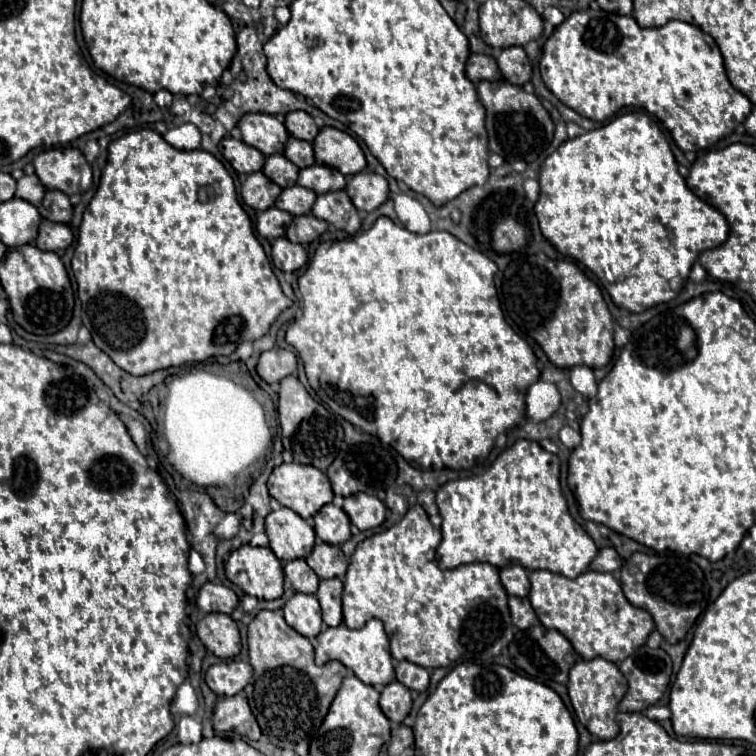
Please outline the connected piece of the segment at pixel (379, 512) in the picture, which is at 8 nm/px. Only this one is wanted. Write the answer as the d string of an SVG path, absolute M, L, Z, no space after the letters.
M358 492L354 496L344 498L342 508L348 514L348 518L352 520L352 524L358 526L360 530L380 526L384 522L384 516L386 516L384 502L380 502L376 496L364 494L364 492Z

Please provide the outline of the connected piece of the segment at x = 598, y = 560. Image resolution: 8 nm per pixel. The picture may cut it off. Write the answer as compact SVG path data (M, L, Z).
M602 548L598 556L590 562L590 570L598 572L616 572L622 566L622 558L616 554L614 548Z

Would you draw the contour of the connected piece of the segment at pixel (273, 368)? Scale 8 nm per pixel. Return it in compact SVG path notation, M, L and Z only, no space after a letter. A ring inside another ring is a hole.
M282 348L266 350L260 354L256 372L268 384L280 382L286 376L296 374L296 356L290 350L282 350Z

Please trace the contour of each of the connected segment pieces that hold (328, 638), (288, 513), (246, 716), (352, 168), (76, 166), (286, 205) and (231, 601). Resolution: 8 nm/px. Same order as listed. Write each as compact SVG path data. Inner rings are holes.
M370 620L360 630L350 630L346 624L340 624L336 628L326 628L316 636L314 652L316 652L316 664L318 666L324 666L330 660L338 660L346 668L354 670L354 674L364 684L386 686L386 684L396 680L394 666L392 666L392 656L390 656L390 648L388 648L388 636L386 636L384 626L382 626L380 620Z
M280 508L266 516L266 534L270 550L278 560L306 558L314 546L314 530L290 508Z
M244 694L220 698L214 706L212 724L214 724L216 732L230 732L232 730L248 740L258 740L262 736L260 726L256 722Z
M324 126L320 134L312 142L314 156L318 164L326 164L330 168L336 168L344 176L358 174L366 168L366 158L358 142L336 128Z
M73 147L44 150L34 158L34 170L46 190L60 190L68 196L86 192L93 182L90 164Z
M290 186L280 192L280 196L276 198L276 206L280 210L290 212L292 216L302 216L302 214L310 214L314 200L316 200L316 194L310 192L308 188Z
M206 582L200 588L198 596L196 596L198 610L206 612L206 614L208 612L232 614L232 610L236 608L236 604L238 604L238 596L230 588L222 586L218 582Z

